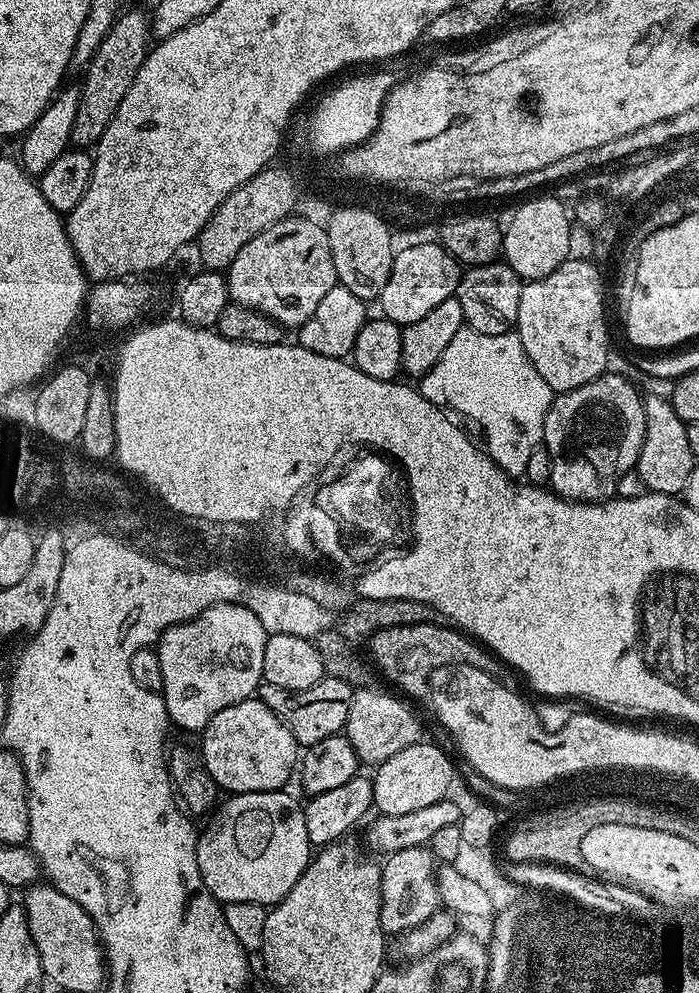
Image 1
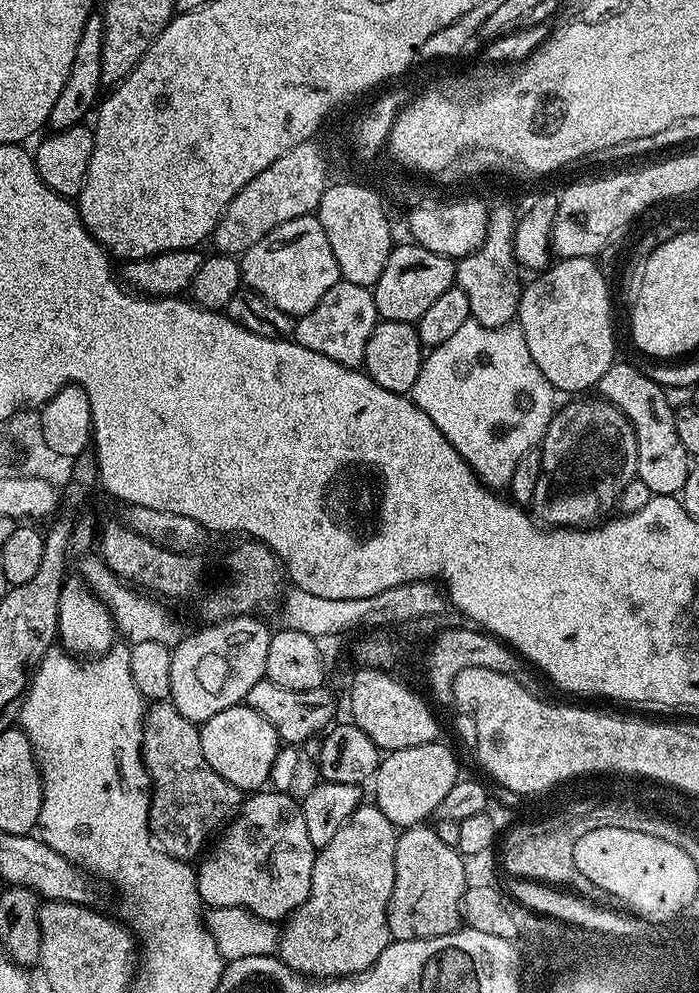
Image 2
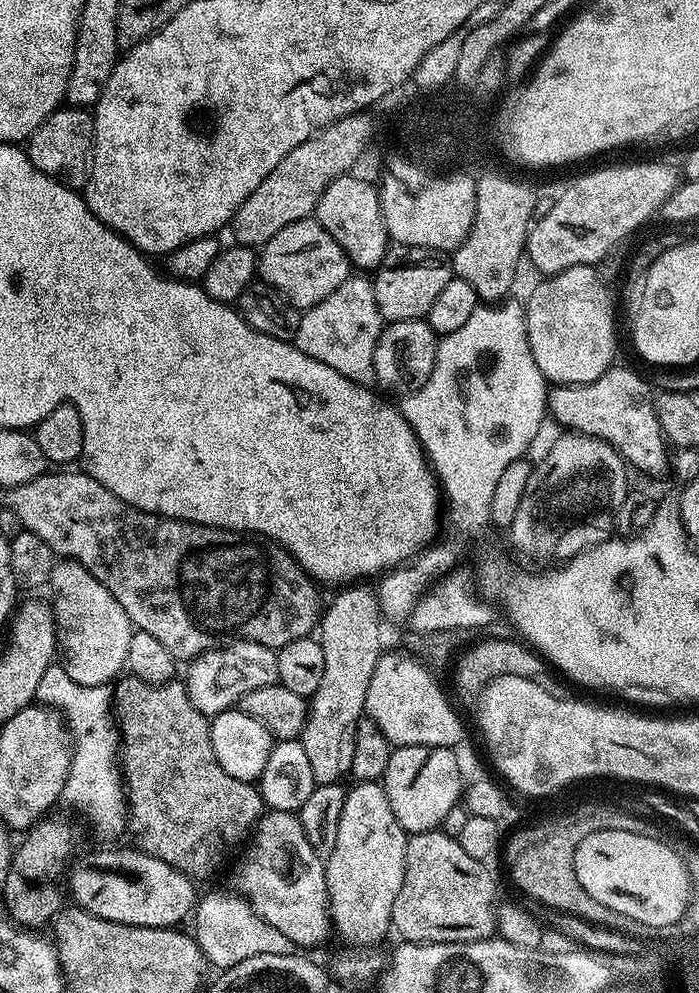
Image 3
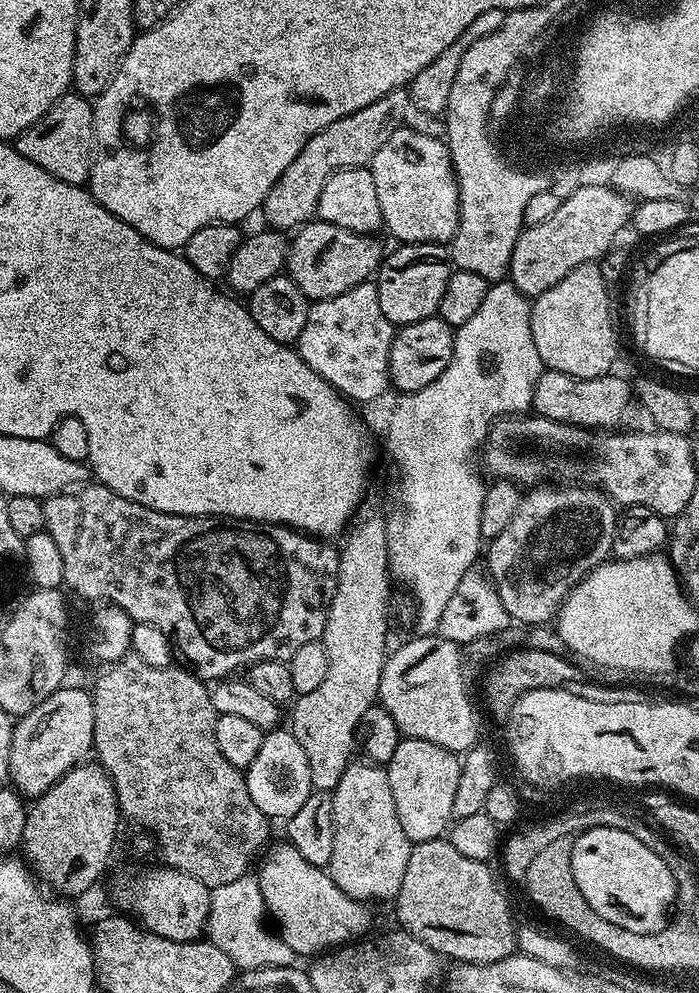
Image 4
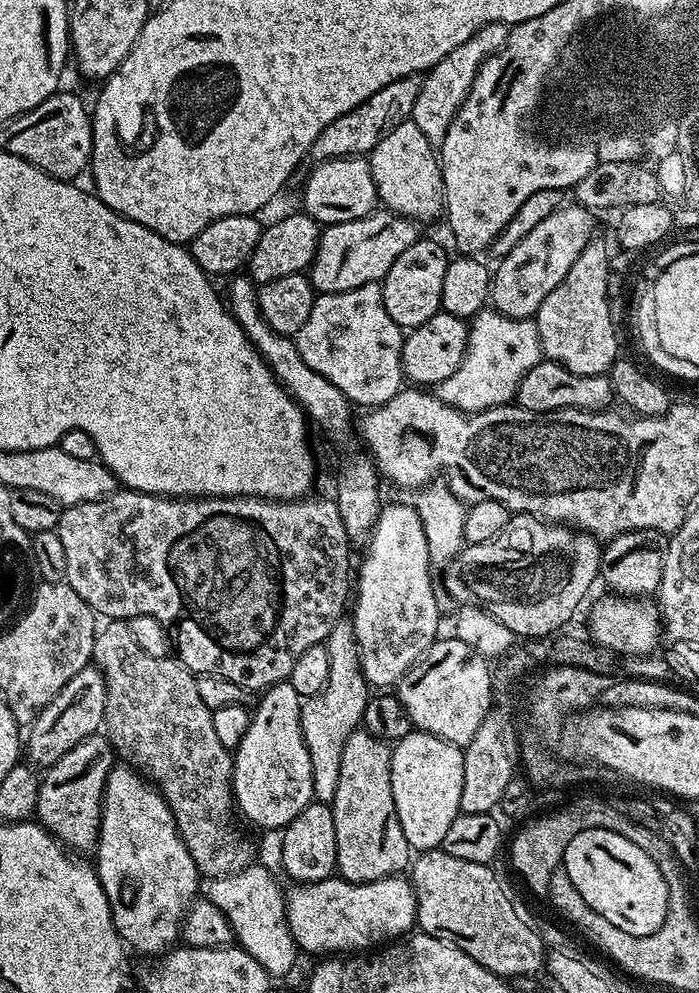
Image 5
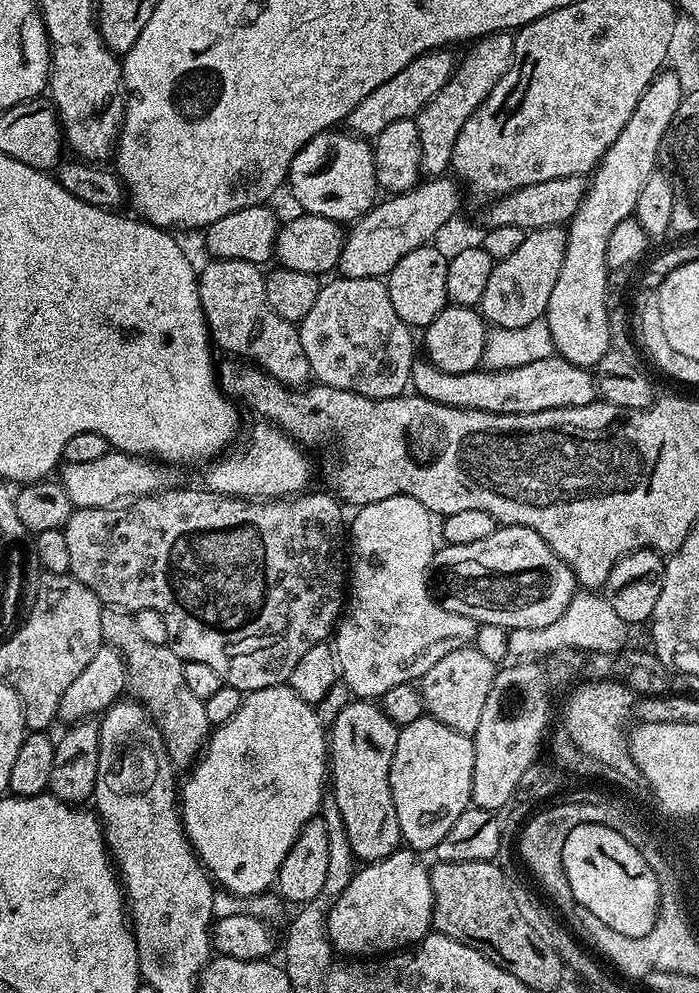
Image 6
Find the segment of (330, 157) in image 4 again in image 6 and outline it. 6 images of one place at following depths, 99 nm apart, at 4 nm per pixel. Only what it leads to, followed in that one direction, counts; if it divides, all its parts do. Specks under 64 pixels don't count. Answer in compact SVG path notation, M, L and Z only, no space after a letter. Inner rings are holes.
M437 50L423 52L421 56L414 58L414 62L406 66L406 70L398 70L398 74L390 78L390 82L382 82L382 86L378 86L374 94L366 94L366 98L362 98L358 106L354 106L346 121L347 127L361 138L375 138L382 134L382 130L386 130L386 126L390 126L390 122L415 118L452 77L454 59L452 60L450 53L448 50Z

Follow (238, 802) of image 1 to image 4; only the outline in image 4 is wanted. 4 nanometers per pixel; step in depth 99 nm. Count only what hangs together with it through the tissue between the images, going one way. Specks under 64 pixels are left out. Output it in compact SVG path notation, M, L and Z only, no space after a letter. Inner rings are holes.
M274 844L259 861L258 879L267 915L274 924L276 919L280 927L275 924L278 935L285 940L286 945L296 952L297 957L312 958L361 939L372 924L372 912L368 909L371 907L365 901L350 898L338 890L327 871L306 862L306 858L302 858L292 844Z

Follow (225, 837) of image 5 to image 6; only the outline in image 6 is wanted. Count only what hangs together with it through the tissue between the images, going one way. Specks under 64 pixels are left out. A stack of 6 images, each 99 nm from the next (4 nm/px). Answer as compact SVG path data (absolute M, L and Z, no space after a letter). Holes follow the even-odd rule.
M111 606L101 607L100 613L104 639L123 656L124 667L128 672L127 687L152 717L156 729L164 739L168 757L172 759L173 765L191 765L199 757L210 735L210 725L206 718L204 701L190 694L182 678L185 661L176 657L168 644L146 642L146 638L142 638L142 633L138 630L133 613Z

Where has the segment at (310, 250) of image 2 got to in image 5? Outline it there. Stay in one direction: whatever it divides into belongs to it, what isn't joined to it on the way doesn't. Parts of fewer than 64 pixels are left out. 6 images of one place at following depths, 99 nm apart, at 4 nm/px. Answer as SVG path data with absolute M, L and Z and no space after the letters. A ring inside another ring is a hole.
M377 210L354 222L329 224L321 231L318 250L312 259L310 279L317 293L345 292L358 286L380 284L385 274L405 250L421 239L417 221L408 220L397 212Z

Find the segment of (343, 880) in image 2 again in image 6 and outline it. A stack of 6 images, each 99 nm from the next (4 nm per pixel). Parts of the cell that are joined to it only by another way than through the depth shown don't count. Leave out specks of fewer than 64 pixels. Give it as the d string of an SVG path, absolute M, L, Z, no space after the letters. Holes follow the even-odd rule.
M356 698L345 704L330 722L330 788L341 810L350 848L360 862L384 860L402 844L390 790L390 766L394 762L399 733L400 728L383 712L379 703L368 698Z

